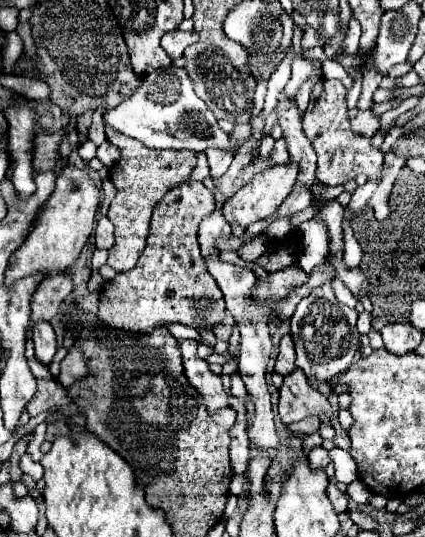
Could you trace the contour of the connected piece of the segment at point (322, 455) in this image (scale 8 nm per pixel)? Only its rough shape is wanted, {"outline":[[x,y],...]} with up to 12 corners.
{"outline":[[321,446],[309,453],[312,469],[323,467],[328,478],[334,476],[329,452]]}

